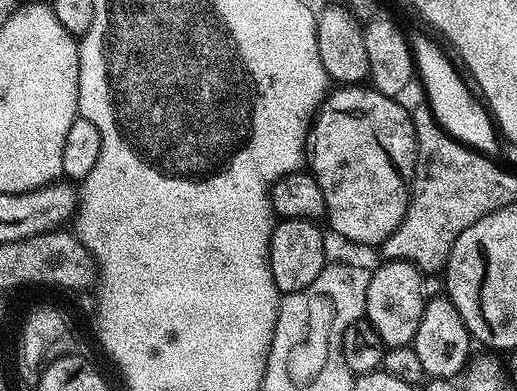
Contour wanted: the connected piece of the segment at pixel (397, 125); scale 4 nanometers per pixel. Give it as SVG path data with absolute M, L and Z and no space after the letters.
M347 84L342 88L335 88L323 99L322 106L315 116L313 129L309 135L309 170L315 175L317 184L321 184L321 192L325 192L326 225L329 224L343 238L351 242L360 242L363 246L378 247L401 224L407 211L407 201L411 198L409 180L415 175L415 129L413 120L407 115L407 106L399 103L392 95L382 94L381 91L367 84Z

